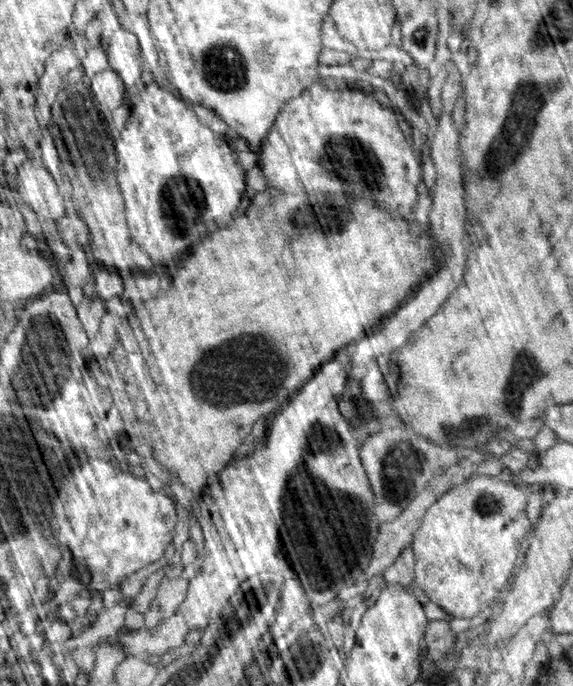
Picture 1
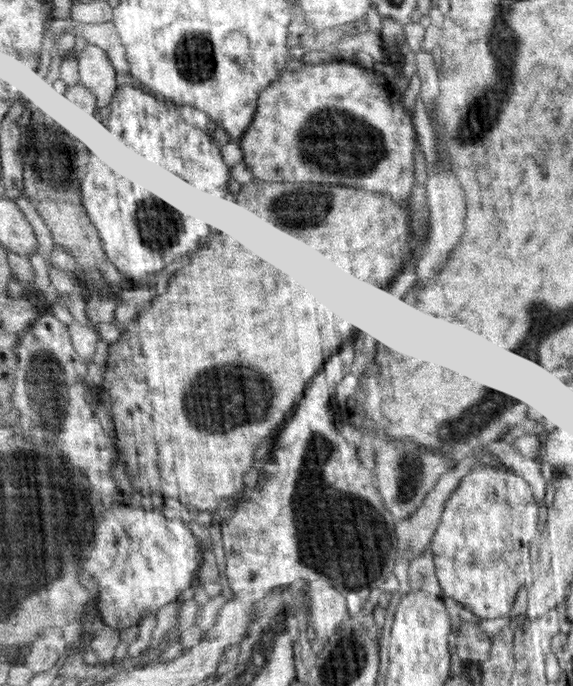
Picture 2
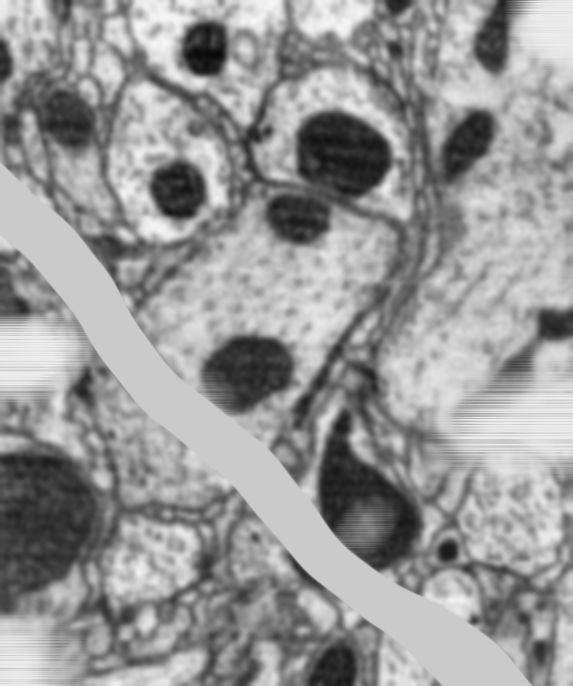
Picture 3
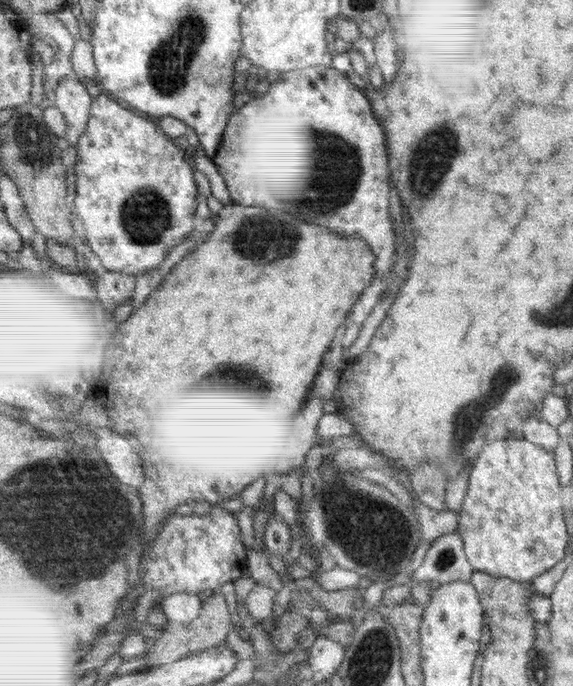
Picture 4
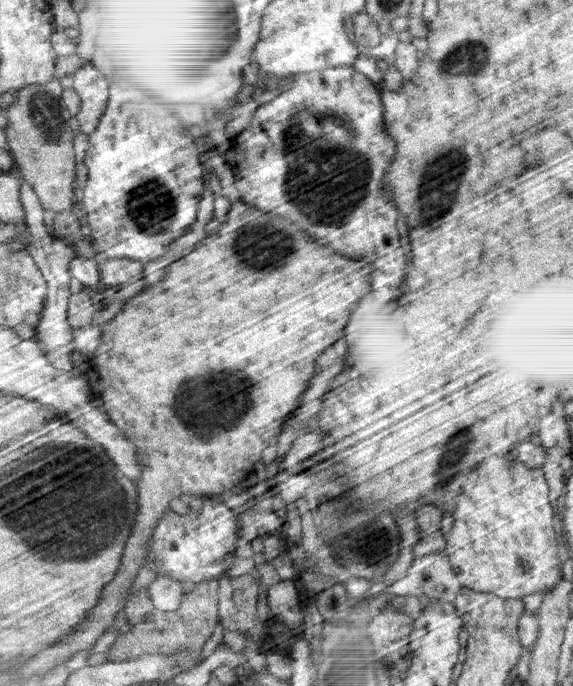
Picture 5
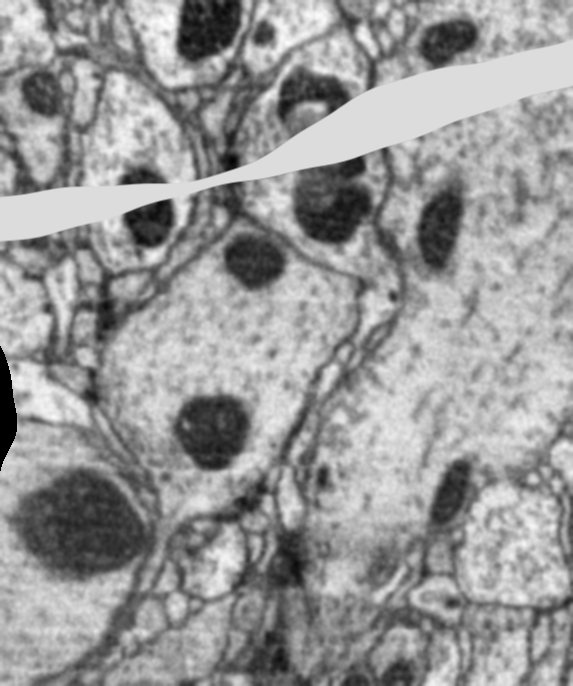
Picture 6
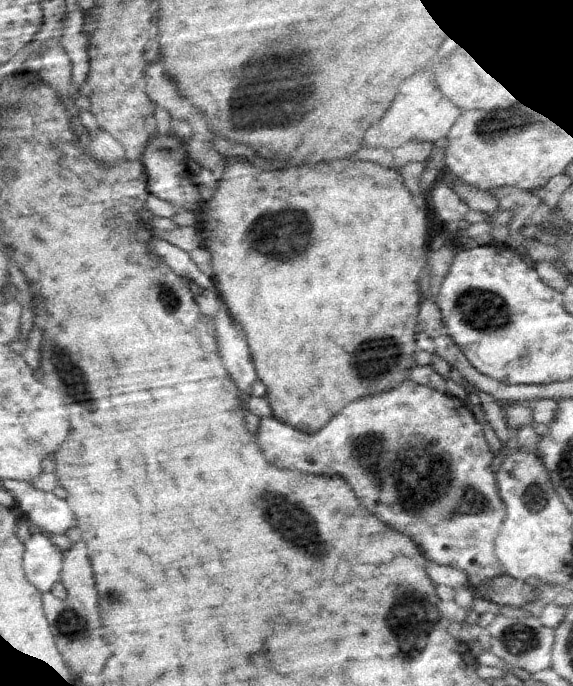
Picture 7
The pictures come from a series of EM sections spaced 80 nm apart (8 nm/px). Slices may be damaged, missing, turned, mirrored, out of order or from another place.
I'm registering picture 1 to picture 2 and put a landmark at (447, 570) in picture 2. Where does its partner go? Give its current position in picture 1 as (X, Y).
(427, 574)

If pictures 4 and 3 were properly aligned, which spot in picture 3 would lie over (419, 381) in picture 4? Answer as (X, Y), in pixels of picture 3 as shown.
(429, 379)

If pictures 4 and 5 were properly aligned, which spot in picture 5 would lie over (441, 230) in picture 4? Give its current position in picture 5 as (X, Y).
(449, 242)

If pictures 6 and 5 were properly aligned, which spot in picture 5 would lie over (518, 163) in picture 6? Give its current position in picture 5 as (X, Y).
(513, 142)

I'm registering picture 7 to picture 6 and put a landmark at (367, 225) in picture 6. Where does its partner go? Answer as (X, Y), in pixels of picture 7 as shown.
(350, 485)

